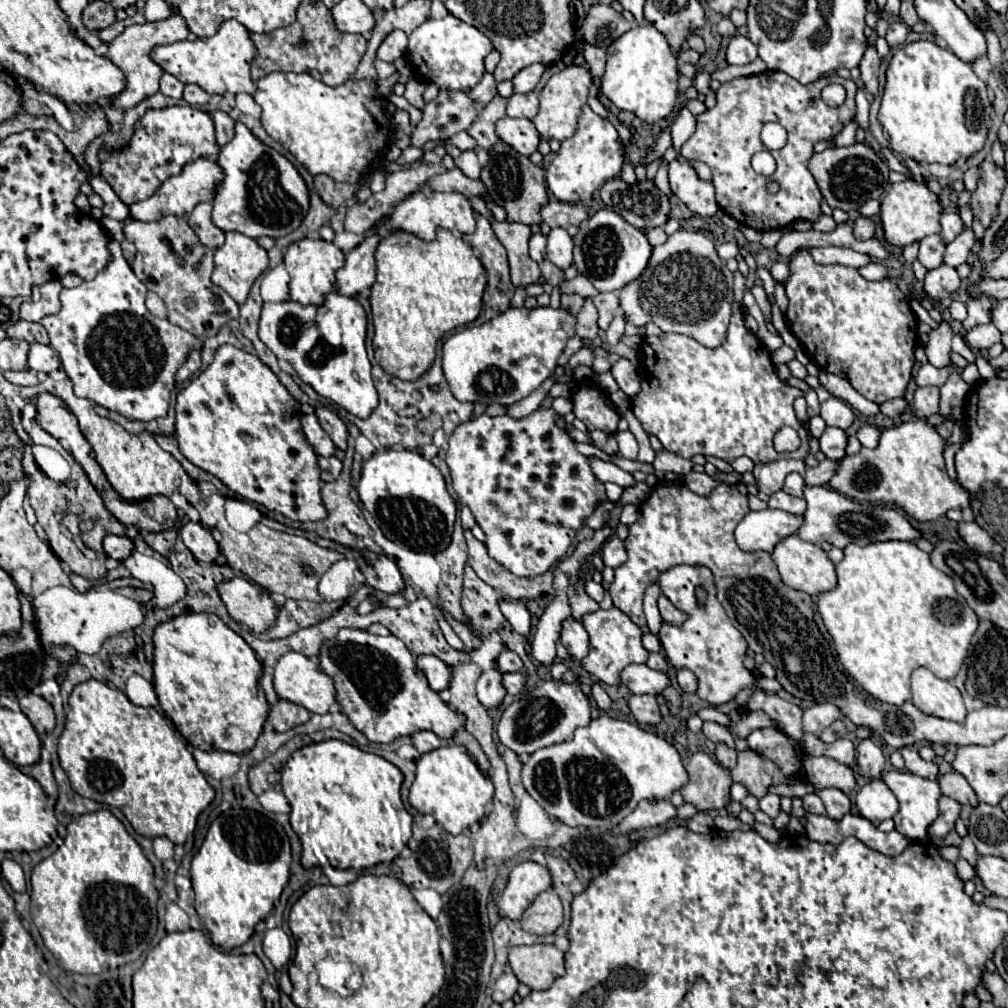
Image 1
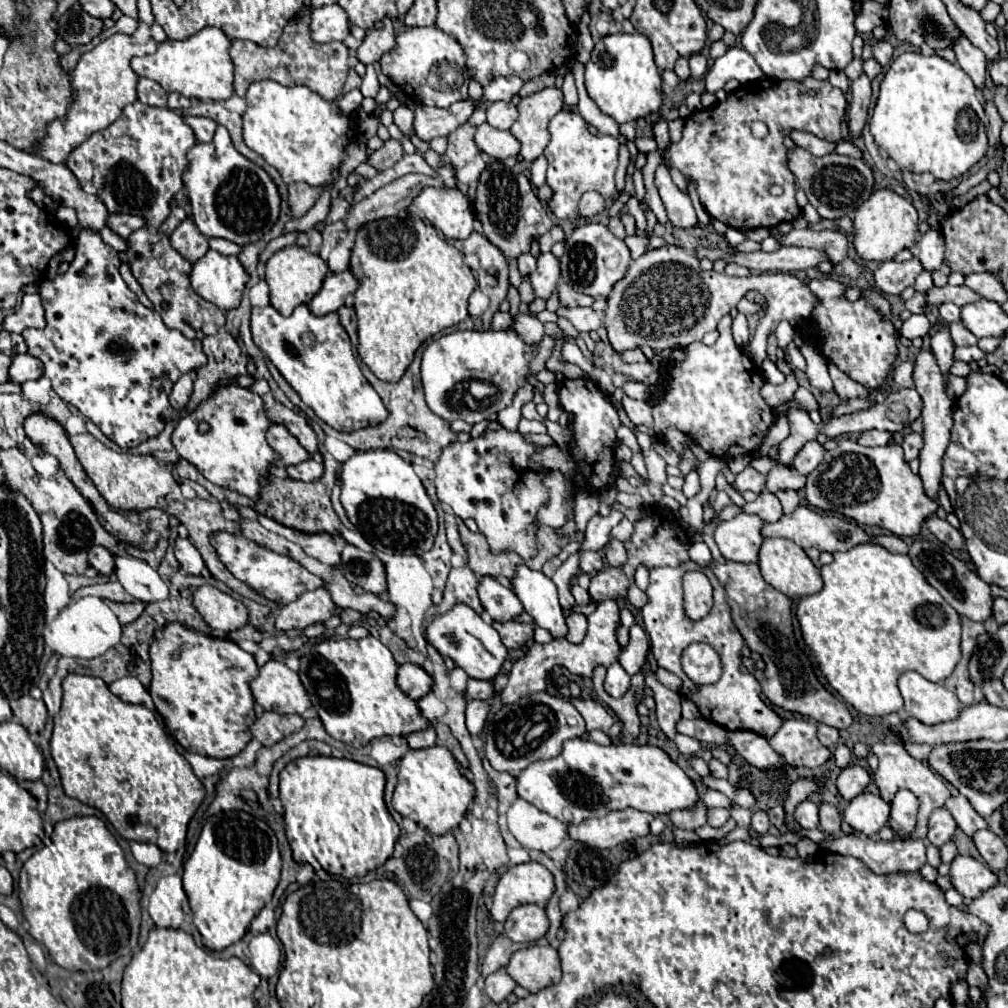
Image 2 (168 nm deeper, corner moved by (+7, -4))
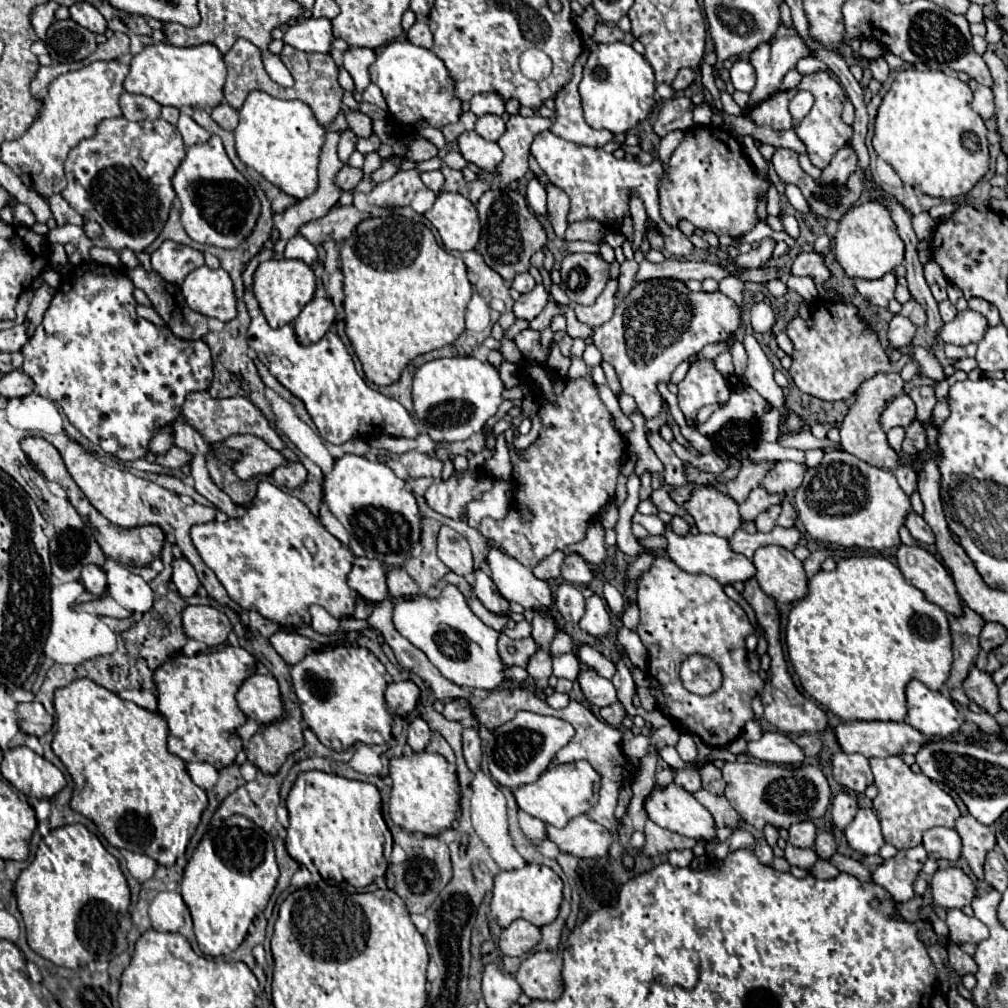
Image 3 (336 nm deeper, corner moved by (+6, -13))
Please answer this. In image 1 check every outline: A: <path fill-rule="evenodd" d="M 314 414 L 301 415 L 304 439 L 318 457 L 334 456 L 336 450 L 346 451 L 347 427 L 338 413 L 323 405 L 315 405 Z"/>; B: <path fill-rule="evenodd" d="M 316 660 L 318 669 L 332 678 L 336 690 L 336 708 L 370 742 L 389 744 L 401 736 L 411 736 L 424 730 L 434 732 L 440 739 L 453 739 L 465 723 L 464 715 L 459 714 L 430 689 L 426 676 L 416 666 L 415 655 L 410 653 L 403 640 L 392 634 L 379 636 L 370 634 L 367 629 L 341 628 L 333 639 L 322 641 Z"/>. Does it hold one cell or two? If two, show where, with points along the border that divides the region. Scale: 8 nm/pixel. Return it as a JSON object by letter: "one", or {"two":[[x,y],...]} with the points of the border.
{"A":{"two":[[315,414],[320,427],[337,448]]},"B":"one"}

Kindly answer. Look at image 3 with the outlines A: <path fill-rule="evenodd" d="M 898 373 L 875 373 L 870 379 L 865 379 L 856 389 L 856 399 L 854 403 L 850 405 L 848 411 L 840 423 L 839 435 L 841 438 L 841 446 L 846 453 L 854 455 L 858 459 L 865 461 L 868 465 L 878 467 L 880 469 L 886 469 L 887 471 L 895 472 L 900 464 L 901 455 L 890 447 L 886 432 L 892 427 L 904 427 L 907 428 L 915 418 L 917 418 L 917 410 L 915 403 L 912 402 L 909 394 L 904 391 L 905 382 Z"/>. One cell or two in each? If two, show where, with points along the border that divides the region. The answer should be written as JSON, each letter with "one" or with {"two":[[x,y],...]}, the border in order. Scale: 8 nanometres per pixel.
{"A":{"two":[[904,393],[901,392],[894,396],[878,418],[885,432]]}}

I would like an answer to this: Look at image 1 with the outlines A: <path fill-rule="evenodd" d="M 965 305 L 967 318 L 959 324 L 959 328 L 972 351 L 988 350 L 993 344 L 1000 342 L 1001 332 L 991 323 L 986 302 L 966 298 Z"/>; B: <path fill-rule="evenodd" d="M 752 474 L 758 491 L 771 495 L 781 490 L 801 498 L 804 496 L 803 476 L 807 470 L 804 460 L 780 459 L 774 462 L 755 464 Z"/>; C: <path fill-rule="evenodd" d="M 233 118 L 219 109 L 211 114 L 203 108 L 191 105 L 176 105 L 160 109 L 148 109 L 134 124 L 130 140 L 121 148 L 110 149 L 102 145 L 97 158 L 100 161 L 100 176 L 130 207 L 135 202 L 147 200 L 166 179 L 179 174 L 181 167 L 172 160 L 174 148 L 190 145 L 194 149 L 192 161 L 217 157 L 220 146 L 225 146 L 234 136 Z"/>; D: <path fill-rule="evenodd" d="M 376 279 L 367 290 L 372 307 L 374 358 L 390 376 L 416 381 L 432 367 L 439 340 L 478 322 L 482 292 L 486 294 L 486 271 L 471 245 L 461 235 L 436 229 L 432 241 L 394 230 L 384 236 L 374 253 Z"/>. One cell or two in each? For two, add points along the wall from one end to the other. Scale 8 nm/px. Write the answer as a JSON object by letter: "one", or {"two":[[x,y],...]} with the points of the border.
{"A":{"two":[[990,323],[986,322],[976,325],[963,332]]},"B":{"two":[[802,477],[796,472],[790,472],[784,478],[783,486],[780,488]]},"C":{"two":[[210,114],[215,141],[219,146]]},"D":"one"}

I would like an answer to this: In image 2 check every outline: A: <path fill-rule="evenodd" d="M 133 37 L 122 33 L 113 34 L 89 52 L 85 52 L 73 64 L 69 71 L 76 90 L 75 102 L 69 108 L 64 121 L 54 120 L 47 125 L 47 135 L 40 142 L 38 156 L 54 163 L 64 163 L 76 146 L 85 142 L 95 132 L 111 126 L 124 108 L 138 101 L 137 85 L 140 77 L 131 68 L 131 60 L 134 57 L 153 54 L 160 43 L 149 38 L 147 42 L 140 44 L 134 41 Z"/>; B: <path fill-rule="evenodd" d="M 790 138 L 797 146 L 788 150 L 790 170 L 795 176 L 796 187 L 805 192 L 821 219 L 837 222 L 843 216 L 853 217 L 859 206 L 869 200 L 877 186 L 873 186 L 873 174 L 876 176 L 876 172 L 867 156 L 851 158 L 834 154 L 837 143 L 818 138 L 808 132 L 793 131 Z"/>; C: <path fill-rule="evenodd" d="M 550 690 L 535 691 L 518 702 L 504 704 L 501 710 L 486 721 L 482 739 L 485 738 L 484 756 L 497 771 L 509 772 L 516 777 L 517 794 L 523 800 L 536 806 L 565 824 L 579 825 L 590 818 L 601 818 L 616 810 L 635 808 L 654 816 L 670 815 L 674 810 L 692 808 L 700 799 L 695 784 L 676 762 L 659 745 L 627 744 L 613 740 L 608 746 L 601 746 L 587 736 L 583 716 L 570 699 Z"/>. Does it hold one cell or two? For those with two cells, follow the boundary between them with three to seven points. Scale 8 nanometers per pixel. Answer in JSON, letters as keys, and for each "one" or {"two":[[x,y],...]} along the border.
{"A":"one","B":{"two":[[797,147],[800,146],[818,156],[832,153]]},"C":{"two":[[580,738],[570,737],[563,743],[557,755],[536,759],[517,777]]}}

